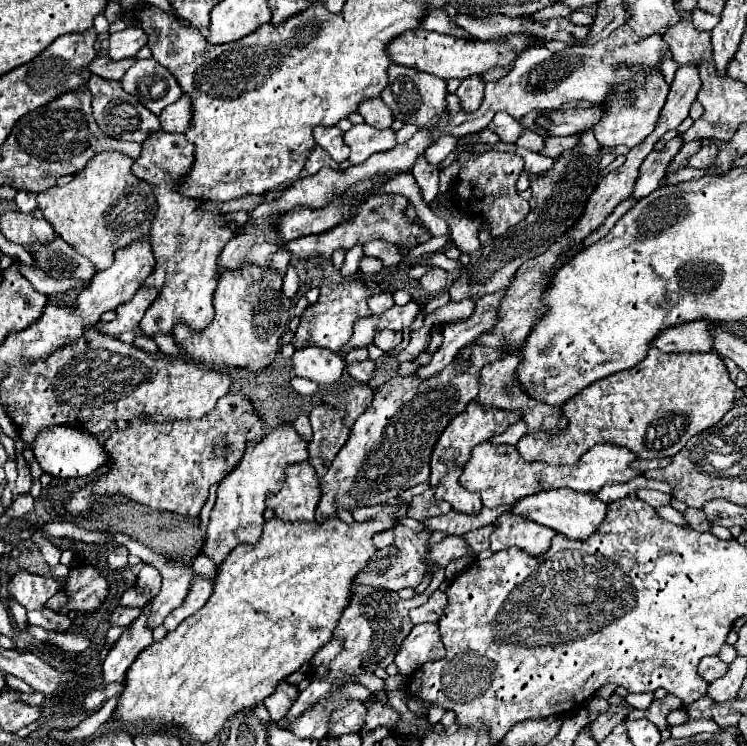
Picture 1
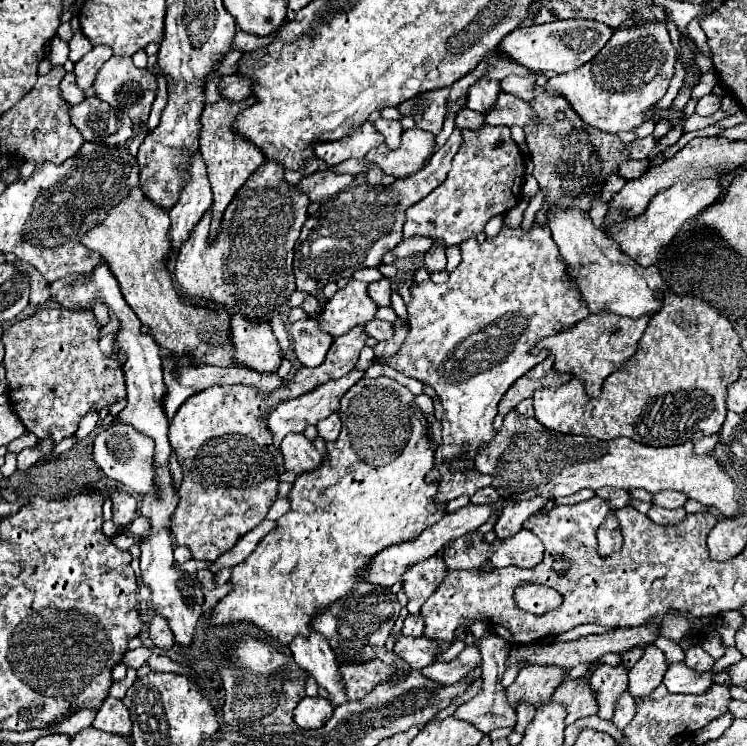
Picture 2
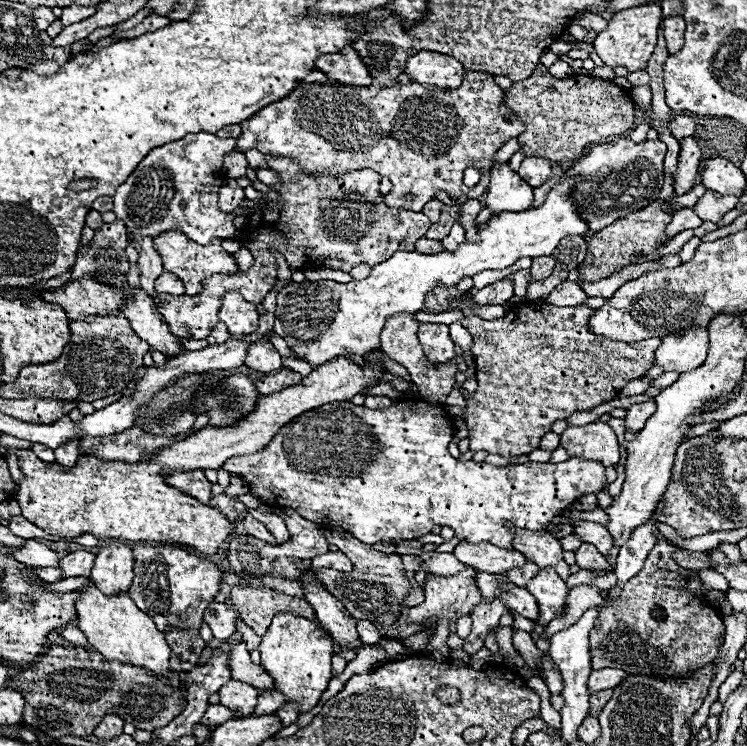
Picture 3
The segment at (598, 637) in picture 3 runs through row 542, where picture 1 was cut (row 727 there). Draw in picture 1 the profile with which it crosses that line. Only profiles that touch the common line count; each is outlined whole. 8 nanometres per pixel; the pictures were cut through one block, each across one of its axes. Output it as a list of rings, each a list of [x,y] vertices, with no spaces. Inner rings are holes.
[[[666,694],[664,698],[660,700],[652,700],[652,704],[646,708],[646,710],[632,710],[628,718],[646,718],[650,720],[652,724],[658,726],[658,730],[668,730],[670,724],[666,720],[666,716],[676,710],[676,708],[682,708],[682,700],[676,700],[674,694]]]

